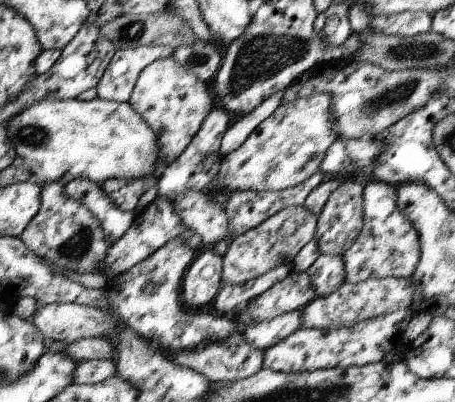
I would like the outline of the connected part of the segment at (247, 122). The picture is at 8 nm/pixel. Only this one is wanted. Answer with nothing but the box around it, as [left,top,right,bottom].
[220,90,285,157]

